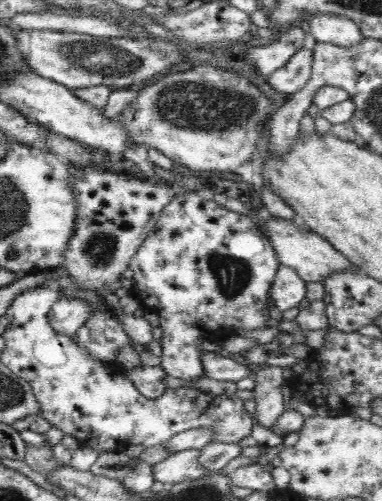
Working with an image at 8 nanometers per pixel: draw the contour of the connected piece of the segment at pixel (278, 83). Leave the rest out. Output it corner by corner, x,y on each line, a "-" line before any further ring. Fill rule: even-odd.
310,49
298,50
280,69
274,70
267,82
271,88
289,97
299,92
312,75
313,51

